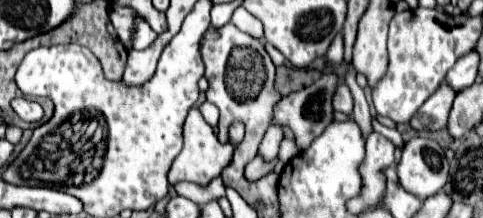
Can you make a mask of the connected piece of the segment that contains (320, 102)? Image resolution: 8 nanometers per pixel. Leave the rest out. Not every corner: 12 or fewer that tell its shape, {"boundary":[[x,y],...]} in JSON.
{"boundary":[[340,77],[286,95],[272,123],[306,149],[332,121]]}

